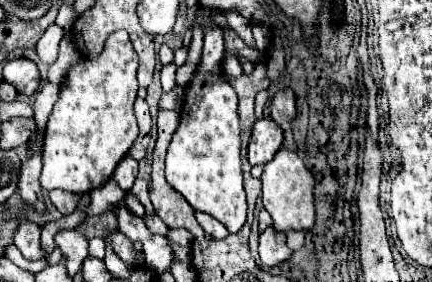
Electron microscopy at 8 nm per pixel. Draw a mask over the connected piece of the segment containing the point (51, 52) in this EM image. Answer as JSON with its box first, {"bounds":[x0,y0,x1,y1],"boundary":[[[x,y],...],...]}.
{"bounds":[37,24,65,64],"boundary":[[[51,24],[47,30],[45,30],[45,34],[41,36],[41,40],[37,42],[37,54],[39,54],[39,58],[43,60],[43,62],[47,62],[47,64],[53,64],[55,62],[55,58],[57,58],[57,50],[59,50],[59,42],[61,42],[61,38],[65,36],[65,32],[63,32],[63,28],[59,28],[57,24]]]}

